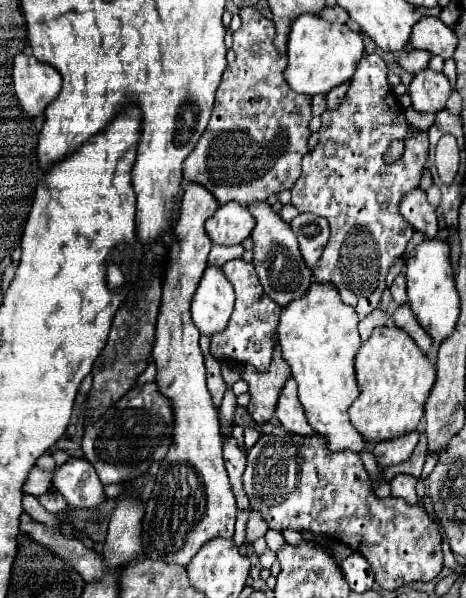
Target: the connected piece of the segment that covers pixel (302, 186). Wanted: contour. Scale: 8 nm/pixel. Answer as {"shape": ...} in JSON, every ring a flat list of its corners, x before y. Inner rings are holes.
{"shape":[[371,53,365,55,355,71,355,75,349,81,349,89,345,99,335,111,325,111,321,115,321,129,319,129,319,141,313,151,309,151,303,157,303,171,297,183,293,185,291,203,299,209,299,213,311,211,315,215,321,215,331,225,331,239,325,247,321,259,315,265,313,277,319,283,333,283,341,299,355,307,359,317,369,315,373,309,377,309,381,293,385,289,385,275,399,261,399,257,405,253,413,229,405,223,405,219,399,213,401,199,419,187,425,165,427,165,427,131,413,131,405,119,405,111,401,109,389,81,387,81,387,65,381,59,381,55],[393,141,405,141,403,155,387,163,385,151]]}

